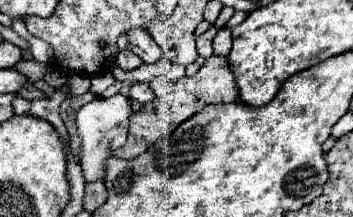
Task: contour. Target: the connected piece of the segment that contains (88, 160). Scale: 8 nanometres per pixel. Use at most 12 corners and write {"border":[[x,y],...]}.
{"border":[[115,94],[77,112],[85,180],[127,138],[129,98]]}

